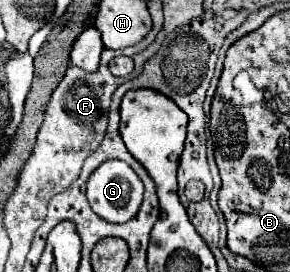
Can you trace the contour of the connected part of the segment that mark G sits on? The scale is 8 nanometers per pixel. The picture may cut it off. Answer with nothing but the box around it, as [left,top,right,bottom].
[87,161,143,223]

